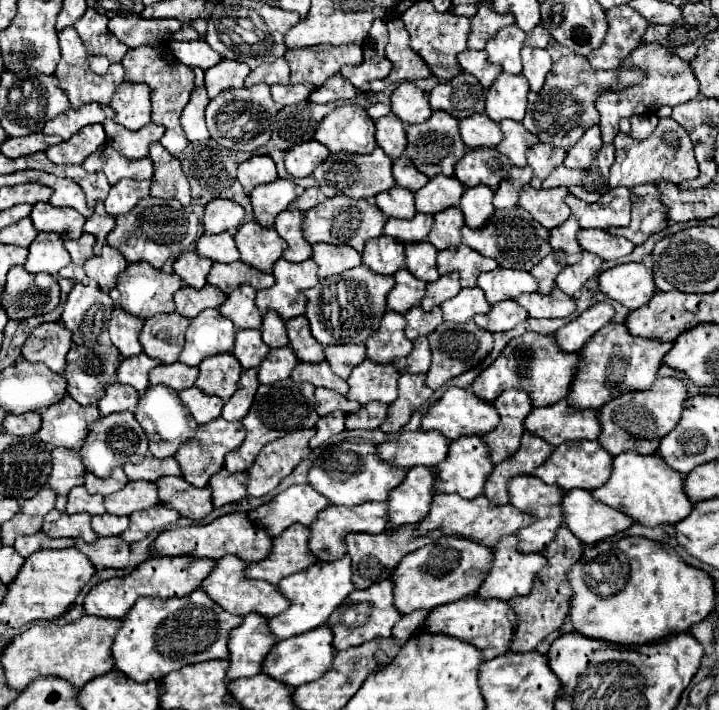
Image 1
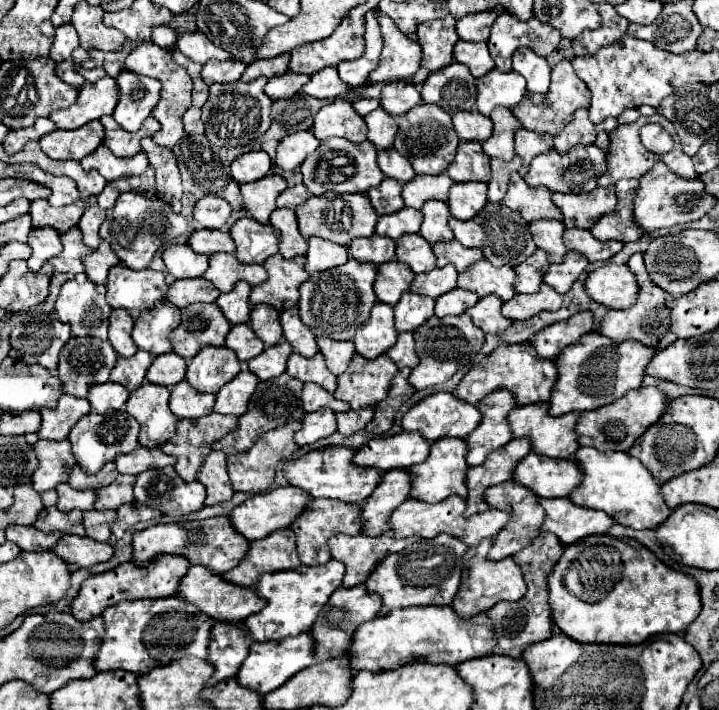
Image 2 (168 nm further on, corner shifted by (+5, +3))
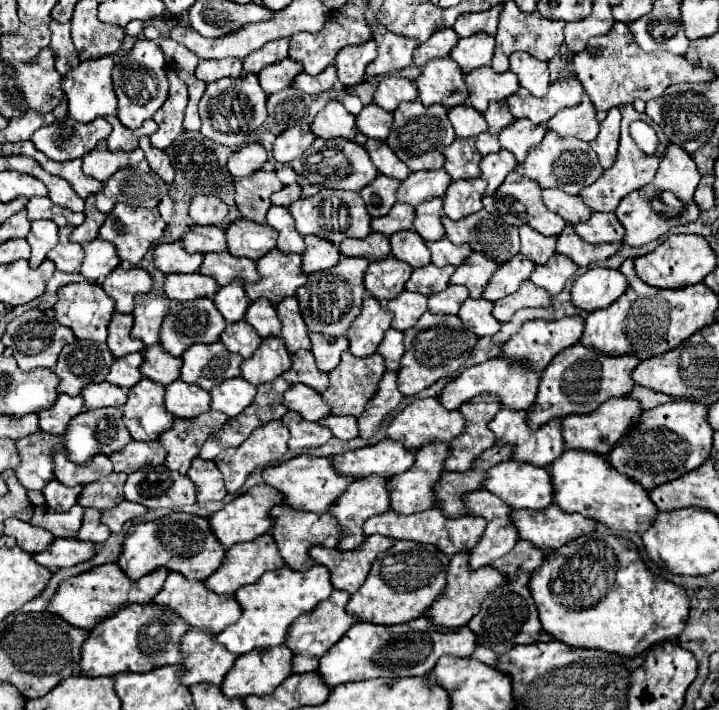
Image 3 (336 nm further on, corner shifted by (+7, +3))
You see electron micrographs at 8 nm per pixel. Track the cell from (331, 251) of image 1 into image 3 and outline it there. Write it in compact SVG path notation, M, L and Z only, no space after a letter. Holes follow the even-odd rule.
M306 235L304 241L306 241L306 251L302 253L302 271L304 273L324 271L340 261L340 251L334 243L314 237L314 235Z

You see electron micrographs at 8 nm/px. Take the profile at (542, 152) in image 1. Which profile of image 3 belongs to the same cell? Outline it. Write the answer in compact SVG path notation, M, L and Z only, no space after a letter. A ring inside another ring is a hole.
M516 119L512 125L500 131L500 145L506 151L512 151L518 161L524 161L530 147L538 145L544 137L544 127L534 125L528 119Z

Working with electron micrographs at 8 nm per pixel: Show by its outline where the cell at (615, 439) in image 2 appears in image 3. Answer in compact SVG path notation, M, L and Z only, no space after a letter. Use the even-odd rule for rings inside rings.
M616 397L606 403L602 403L596 411L586 415L566 415L562 419L564 425L564 445L566 449L582 449L592 451L598 455L608 455L612 451L612 445L618 443L618 439L628 431L628 427L640 417L642 409L640 403L632 397Z

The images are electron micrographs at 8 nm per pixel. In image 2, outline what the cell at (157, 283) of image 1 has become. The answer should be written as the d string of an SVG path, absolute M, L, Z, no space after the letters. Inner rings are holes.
M114 265L108 273L106 301L112 309L126 309L134 319L142 309L152 309L156 303L166 299L170 285L164 273L142 269L132 271L126 265Z

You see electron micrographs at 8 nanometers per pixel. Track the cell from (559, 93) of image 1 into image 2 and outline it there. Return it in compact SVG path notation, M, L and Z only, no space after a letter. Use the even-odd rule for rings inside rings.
M562 59L554 69L552 69L552 83L546 95L534 95L526 93L526 97L512 109L514 117L522 123L522 127L538 133L550 133L558 135L562 131L562 125L570 123L570 117L578 109L588 109L590 107L590 91L586 89L586 83L574 73L572 63L568 59Z

